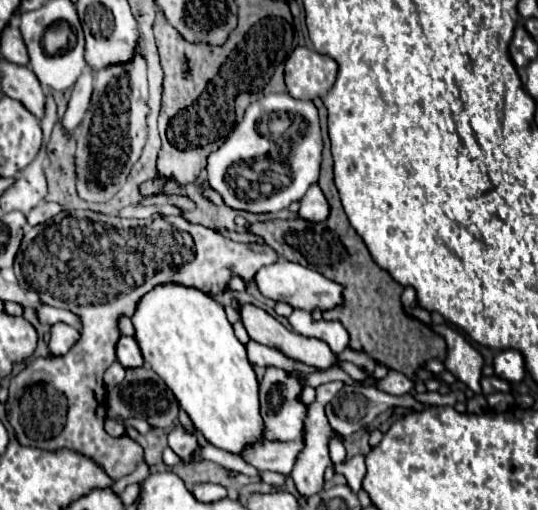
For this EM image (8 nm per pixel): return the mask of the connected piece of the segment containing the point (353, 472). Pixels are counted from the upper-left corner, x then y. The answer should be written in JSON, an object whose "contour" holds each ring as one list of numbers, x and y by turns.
{"contour":[[359,454,359,456,353,456,353,458,351,458,349,462,345,462,345,464,335,464,335,472,345,474,347,484,349,484,355,492,359,492,361,482,363,482,363,478,365,478,365,474,367,474,365,456]]}

